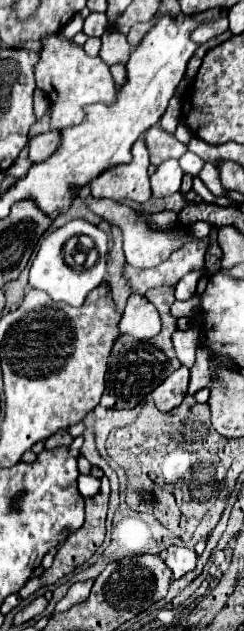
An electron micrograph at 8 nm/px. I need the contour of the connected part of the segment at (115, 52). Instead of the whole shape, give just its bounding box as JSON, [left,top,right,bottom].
[100,30,132,64]

